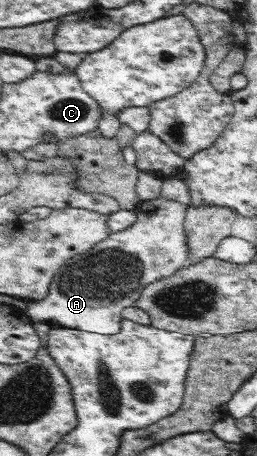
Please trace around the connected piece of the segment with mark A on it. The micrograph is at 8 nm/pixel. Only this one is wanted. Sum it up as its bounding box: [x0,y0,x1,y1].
[26,199,191,335]

